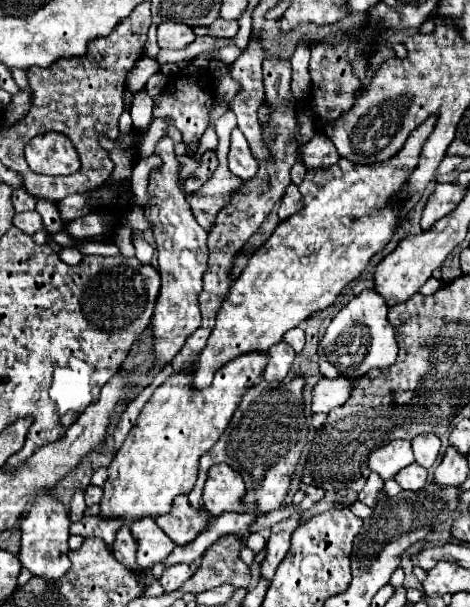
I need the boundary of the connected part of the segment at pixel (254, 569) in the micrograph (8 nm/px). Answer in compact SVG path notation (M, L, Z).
M267 548L257 554L252 562L252 565L250 565L250 572L251 572L251 580L249 582L249 586L247 586L247 590L252 590L257 586L259 580L260 580L260 566L261 562L266 554Z

